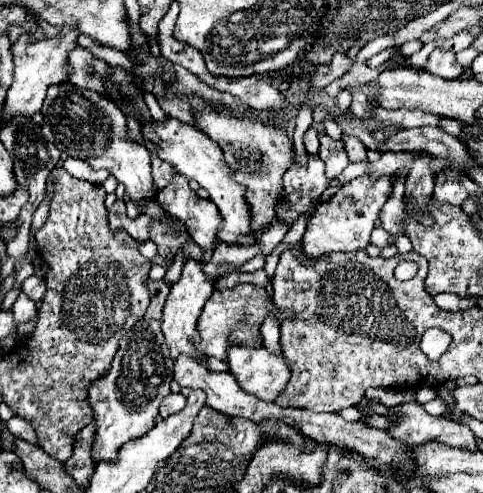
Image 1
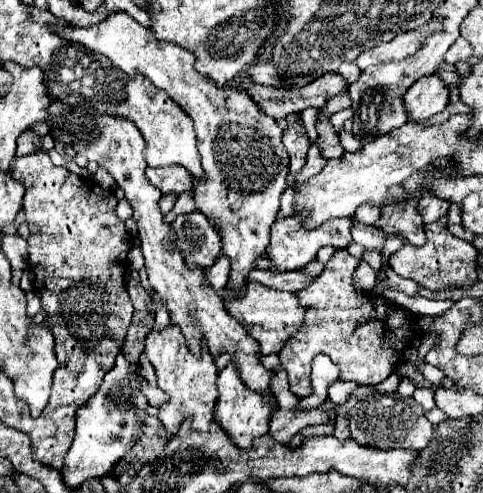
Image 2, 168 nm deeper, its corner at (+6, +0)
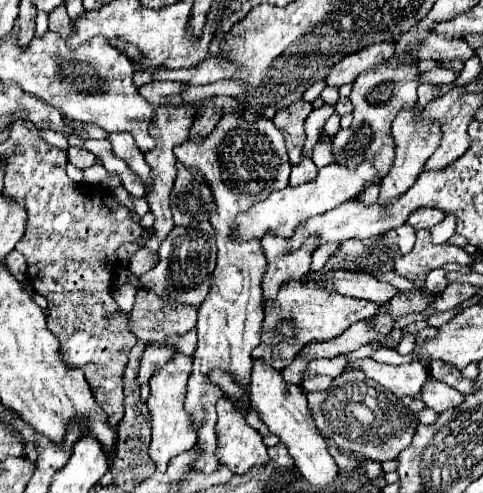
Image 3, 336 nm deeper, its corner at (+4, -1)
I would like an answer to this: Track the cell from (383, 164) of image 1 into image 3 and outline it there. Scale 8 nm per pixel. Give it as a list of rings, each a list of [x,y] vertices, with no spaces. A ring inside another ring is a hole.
[[[362,162],[356,170],[348,170],[346,166],[340,166],[340,164],[330,164],[330,166],[324,166],[318,170],[318,176],[308,182],[308,184],[302,184],[302,186],[288,186],[284,190],[278,190],[276,194],[270,194],[266,200],[254,204],[252,208],[248,208],[244,214],[238,214],[236,216],[236,222],[234,222],[234,232],[232,236],[238,240],[238,242],[244,242],[244,240],[260,240],[264,238],[268,232],[280,236],[280,238],[290,238],[296,230],[296,226],[312,216],[318,216],[318,214],[324,214],[332,208],[336,208],[338,204],[354,198],[364,184],[372,182],[376,178],[376,168],[372,166],[372,162]]]

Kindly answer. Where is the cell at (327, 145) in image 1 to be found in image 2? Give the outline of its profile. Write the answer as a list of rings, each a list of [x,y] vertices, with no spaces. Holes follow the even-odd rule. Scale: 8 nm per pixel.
[[[312,143],[312,145],[310,145],[310,151],[308,151],[308,161],[306,161],[306,165],[300,169],[300,173],[296,175],[296,181],[298,181],[298,183],[306,183],[310,177],[318,175],[318,173],[324,169],[326,163],[328,163],[328,161],[322,157],[318,145]]]

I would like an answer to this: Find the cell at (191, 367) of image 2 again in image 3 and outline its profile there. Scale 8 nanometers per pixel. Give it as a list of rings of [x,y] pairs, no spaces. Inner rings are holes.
[[[176,354],[158,374],[150,378],[150,398],[148,408],[152,414],[152,442],[150,442],[150,458],[154,466],[164,472],[168,460],[180,452],[190,450],[196,444],[196,428],[190,426],[188,414],[184,412],[184,398],[186,398],[186,382],[192,370],[192,360],[184,354]]]

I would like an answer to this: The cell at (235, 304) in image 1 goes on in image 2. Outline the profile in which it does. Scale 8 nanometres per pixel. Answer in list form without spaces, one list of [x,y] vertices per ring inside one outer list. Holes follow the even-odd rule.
[[[246,283],[244,293],[238,293],[236,297],[232,297],[232,295],[234,295],[234,289],[230,289],[230,287],[222,289],[222,293],[220,293],[220,297],[226,305],[226,311],[232,317],[236,317],[236,321],[240,321],[240,325],[250,333],[250,337],[254,337],[258,341],[262,355],[278,353],[282,349],[284,341],[288,341],[304,323],[306,307],[302,307],[298,303],[294,293],[268,289],[260,283]]]

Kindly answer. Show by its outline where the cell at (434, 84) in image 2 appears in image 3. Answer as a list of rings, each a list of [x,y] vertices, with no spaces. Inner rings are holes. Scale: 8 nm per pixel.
[[[404,108],[396,116],[396,120],[392,124],[392,136],[394,136],[394,150],[396,150],[396,154],[394,154],[394,164],[392,164],[390,174],[380,182],[378,204],[382,208],[388,208],[388,204],[392,200],[396,200],[400,194],[404,194],[416,182],[416,178],[420,176],[426,160],[438,148],[442,132],[440,132],[440,122],[428,122],[428,120],[420,122],[420,112],[416,108]]]

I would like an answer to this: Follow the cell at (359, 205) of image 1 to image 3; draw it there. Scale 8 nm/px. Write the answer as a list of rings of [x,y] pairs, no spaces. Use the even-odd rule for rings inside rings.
[[[266,234],[262,238],[262,250],[266,256],[266,272],[262,280],[262,290],[264,298],[272,300],[276,298],[276,290],[284,282],[290,280],[302,280],[310,272],[310,258],[316,246],[316,238],[308,238],[304,246],[296,252],[286,252],[286,238]]]

